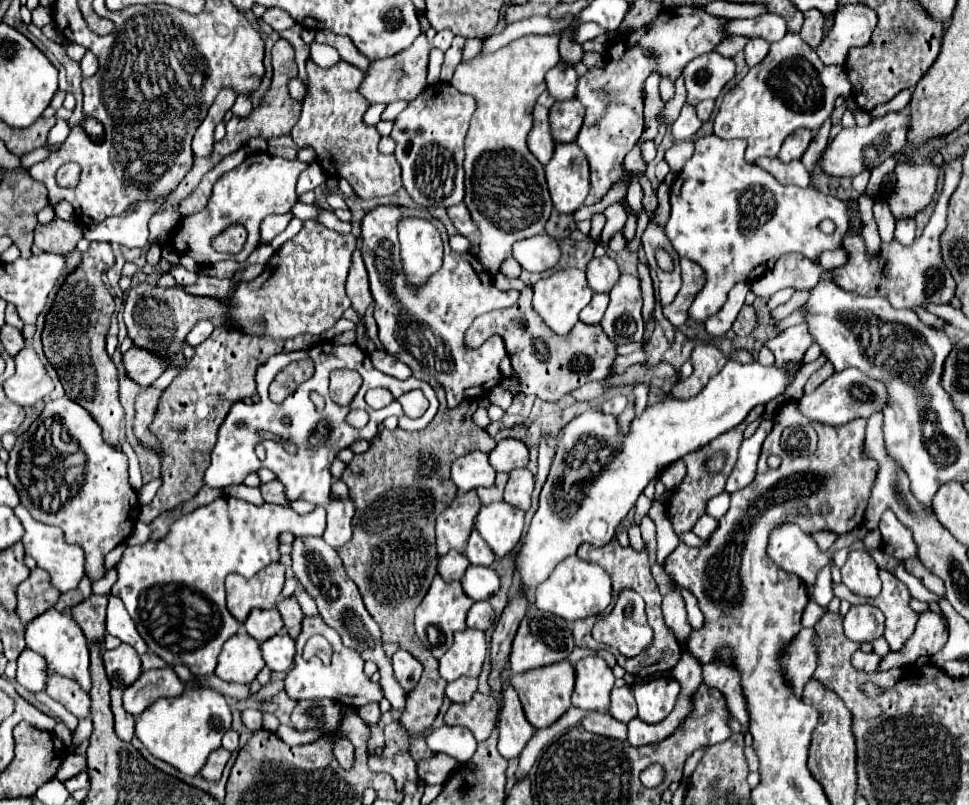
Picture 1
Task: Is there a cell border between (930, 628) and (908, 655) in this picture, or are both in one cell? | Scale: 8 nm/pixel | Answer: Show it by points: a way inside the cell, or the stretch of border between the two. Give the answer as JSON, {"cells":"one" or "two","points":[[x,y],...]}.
{"cells":"one","points":[[914,644]]}

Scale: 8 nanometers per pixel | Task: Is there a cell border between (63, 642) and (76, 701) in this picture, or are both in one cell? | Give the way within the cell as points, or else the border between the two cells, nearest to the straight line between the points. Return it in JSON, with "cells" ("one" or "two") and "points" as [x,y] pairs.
{"cells":"two","points":[[49,673],[57,673],[65,678],[70,678],[77,682],[85,692],[89,693]]}

